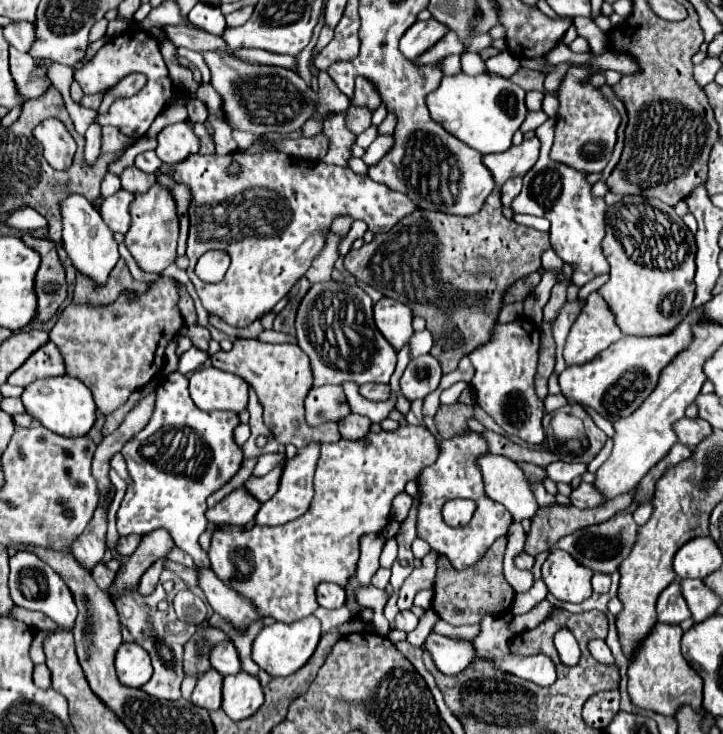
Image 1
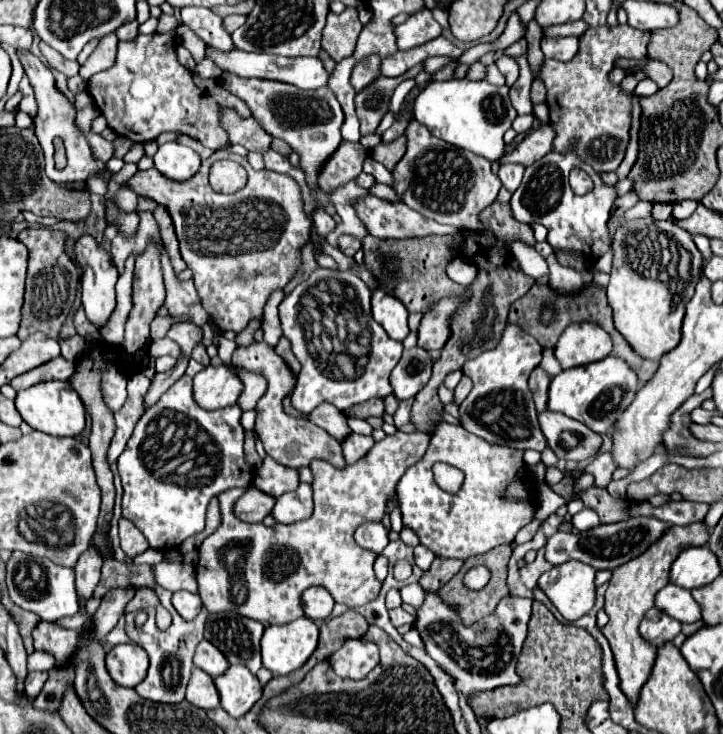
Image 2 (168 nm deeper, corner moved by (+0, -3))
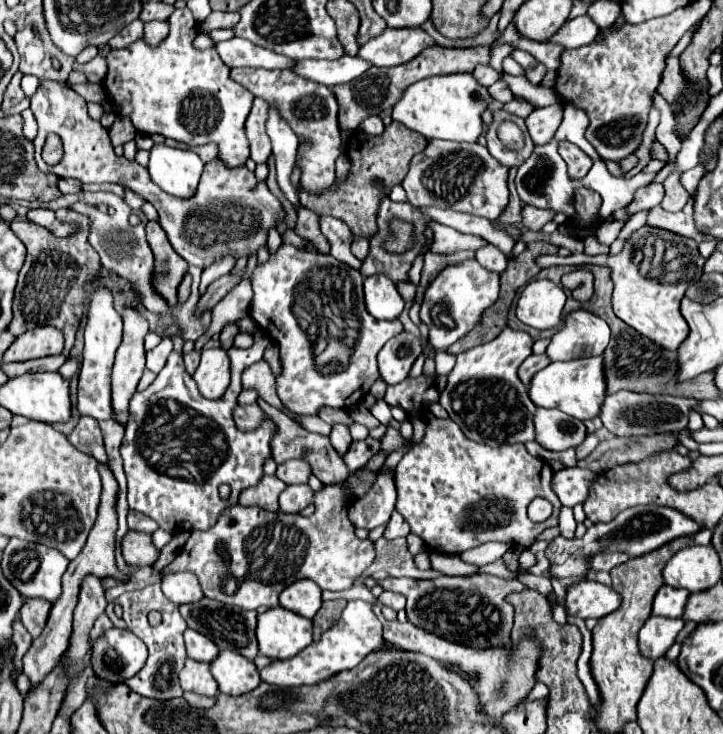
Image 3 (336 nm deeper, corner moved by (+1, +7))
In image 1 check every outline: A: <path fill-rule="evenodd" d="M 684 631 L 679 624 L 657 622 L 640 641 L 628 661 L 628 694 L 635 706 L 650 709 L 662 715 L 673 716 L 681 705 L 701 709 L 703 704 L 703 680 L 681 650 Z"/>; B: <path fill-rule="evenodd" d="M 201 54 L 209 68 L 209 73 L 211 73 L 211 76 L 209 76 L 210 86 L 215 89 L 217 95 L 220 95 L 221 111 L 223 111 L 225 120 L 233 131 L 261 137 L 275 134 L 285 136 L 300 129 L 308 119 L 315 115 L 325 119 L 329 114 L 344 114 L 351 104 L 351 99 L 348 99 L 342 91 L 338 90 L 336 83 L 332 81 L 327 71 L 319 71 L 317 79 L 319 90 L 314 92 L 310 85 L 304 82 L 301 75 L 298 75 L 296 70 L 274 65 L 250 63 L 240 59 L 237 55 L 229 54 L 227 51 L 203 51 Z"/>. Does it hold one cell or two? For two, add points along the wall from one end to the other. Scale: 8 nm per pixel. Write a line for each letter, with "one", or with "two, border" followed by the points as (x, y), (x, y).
A: one
B: one

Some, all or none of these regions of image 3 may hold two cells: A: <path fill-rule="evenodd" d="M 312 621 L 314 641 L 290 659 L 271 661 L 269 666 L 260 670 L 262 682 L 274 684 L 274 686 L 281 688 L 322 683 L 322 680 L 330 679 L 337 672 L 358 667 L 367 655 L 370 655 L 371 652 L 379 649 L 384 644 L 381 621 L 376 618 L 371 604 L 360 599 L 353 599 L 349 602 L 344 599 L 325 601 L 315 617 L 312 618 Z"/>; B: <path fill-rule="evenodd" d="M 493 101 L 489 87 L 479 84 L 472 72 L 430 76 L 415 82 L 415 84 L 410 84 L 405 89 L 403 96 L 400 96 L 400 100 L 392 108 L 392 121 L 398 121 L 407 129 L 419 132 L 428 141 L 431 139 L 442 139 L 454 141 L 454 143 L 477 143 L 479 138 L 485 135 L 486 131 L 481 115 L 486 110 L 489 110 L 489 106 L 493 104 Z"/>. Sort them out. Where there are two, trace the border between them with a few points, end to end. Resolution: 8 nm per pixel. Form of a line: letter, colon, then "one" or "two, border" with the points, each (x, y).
A: two, border (348, 602), (337, 621), (318, 640), (314, 641)
B: one

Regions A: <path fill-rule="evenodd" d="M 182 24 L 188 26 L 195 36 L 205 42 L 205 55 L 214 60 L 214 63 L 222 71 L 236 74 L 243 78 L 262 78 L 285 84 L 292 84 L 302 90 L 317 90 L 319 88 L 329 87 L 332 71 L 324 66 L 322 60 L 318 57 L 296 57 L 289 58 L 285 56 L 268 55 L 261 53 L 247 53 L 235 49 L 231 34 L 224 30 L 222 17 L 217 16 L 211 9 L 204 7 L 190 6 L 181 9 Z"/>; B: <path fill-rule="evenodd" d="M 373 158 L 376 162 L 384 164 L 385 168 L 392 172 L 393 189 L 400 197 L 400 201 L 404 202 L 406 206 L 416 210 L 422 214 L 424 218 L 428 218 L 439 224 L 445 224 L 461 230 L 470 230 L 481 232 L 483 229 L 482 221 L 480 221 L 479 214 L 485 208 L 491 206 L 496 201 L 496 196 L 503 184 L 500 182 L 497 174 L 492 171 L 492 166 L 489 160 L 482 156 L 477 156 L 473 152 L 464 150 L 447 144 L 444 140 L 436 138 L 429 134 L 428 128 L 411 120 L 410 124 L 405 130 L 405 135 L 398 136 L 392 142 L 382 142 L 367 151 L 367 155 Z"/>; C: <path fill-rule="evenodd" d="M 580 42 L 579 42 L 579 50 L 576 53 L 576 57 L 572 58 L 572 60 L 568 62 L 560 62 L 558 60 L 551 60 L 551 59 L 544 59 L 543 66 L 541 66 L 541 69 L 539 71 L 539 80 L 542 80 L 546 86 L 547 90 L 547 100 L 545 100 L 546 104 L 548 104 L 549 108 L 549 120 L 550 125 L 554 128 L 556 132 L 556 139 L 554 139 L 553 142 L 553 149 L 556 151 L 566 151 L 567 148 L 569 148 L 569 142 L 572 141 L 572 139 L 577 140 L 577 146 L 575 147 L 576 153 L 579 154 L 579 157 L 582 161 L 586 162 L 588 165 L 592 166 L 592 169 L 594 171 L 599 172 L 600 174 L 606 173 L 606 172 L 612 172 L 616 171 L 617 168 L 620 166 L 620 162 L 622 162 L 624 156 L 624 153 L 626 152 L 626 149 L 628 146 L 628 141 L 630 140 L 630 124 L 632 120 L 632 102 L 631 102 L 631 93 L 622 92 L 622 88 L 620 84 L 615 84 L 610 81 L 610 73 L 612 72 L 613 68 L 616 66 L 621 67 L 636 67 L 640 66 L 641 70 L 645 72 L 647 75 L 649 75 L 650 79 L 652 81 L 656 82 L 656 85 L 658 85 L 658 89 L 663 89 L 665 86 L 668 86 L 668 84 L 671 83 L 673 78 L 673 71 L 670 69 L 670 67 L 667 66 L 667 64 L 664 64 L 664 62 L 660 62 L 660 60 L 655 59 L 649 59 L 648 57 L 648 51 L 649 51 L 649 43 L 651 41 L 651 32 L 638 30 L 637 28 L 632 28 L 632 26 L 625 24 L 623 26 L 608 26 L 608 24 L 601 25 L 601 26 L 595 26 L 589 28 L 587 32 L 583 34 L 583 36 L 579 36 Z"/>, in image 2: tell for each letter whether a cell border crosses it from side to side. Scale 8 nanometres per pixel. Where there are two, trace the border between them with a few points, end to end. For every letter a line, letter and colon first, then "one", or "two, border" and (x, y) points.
A: two, border (207, 45), (212, 45), (225, 52), (234, 49)
B: two, border (405, 135), (405, 151), (392, 171)
C: two, border (647, 57), (641, 59), (621, 59), (616, 63), (617, 65)

